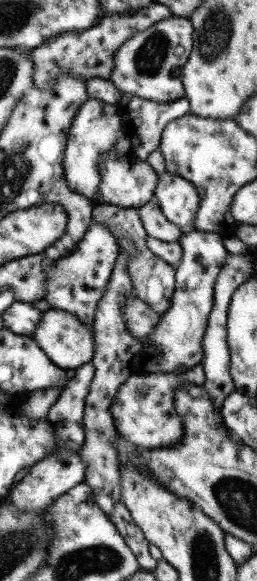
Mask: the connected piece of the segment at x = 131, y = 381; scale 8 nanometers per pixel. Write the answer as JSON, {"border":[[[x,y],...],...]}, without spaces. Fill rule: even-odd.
{"border":[[[200,365],[176,375],[173,373],[141,373],[135,371],[119,388],[113,397],[110,413],[116,434],[123,440],[145,449],[170,447],[177,445],[183,436],[183,427],[180,416],[172,405],[172,394],[175,387],[182,382],[201,385],[204,381],[204,372]]]}

